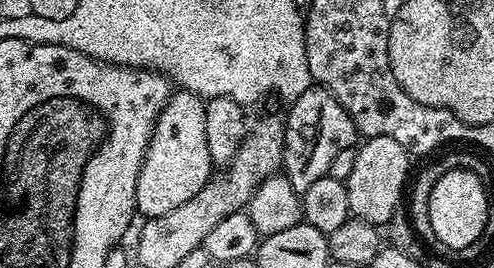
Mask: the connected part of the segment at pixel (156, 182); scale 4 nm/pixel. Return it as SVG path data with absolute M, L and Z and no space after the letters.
M176 91L164 104L160 118L156 120L154 135L148 144L148 150L144 156L144 162L138 175L136 184L136 212L141 218L161 217L175 209L181 209L202 187L210 181L211 171L214 171L210 151L206 143L206 113L205 102L197 97L195 93L187 91Z

